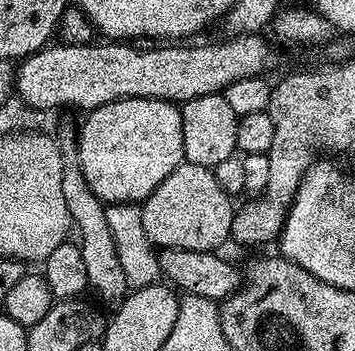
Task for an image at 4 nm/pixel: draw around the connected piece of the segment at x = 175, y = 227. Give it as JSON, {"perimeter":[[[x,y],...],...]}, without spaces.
{"perimeter":[[[182,161],[140,207],[143,232],[147,232],[154,247],[217,252],[225,241],[230,241],[235,202],[219,186],[214,171],[208,166]]]}

